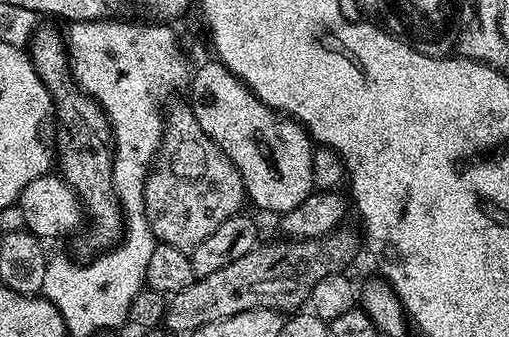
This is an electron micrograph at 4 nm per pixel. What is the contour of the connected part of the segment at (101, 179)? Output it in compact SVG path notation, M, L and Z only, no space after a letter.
M38 26L28 44L27 54L33 61L33 68L53 94L55 123L57 119L57 127L61 130L57 147L55 143L55 163L58 168L61 166L61 178L79 197L87 216L89 236L85 243L94 247L94 252L106 252L121 242L125 232L125 216L121 214L121 203L113 188L113 130L109 128L109 118L105 110L73 82L62 32L60 35L53 27Z

